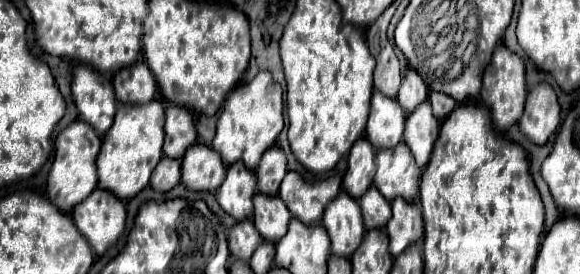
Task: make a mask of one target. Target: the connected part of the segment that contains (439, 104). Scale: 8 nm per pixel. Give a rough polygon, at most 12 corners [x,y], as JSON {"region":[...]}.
{"region":[[430,92],[434,116],[446,120],[458,106],[442,92]]}

